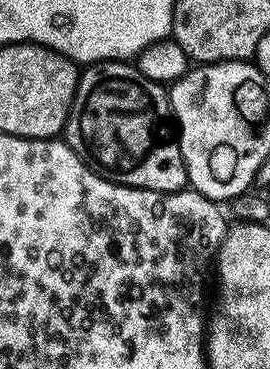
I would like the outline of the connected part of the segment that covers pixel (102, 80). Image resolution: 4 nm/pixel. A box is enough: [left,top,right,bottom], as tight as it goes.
[70,61,187,193]

